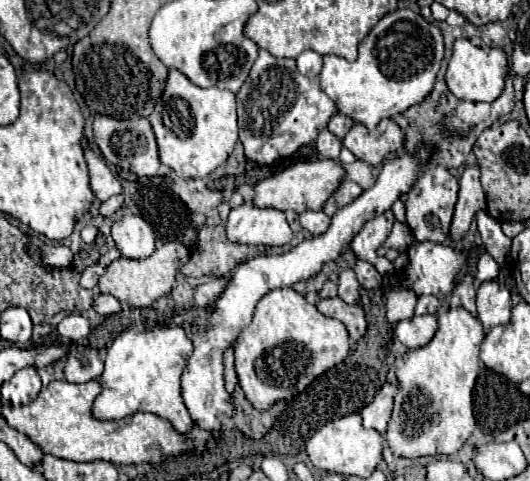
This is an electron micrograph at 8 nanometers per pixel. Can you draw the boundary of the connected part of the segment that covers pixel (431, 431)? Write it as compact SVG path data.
M456 308L438 316L438 332L424 348L396 358L396 378L402 392L396 396L386 440L400 458L456 454L476 428L472 390L480 372L480 344L484 328L468 310Z

